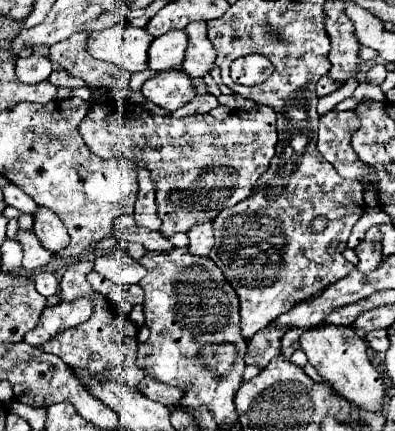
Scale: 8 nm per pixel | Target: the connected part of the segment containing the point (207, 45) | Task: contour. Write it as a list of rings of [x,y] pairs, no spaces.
[[[191,23],[185,27],[185,31],[189,35],[189,47],[185,51],[183,69],[191,77],[205,77],[215,65],[215,49],[213,43],[207,39],[207,23]]]

